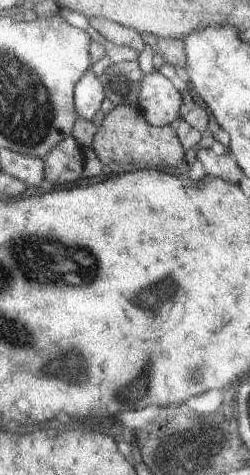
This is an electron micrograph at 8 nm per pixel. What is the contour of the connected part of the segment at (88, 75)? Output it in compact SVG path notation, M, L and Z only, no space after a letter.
M89 66L89 69L81 75L73 89L73 105L77 117L89 121L100 109L103 99L105 99L103 85Z

